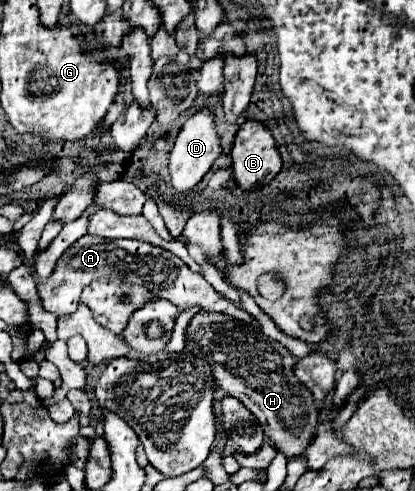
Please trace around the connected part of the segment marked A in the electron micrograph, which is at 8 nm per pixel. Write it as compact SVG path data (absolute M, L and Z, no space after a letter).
M89 234L79 238L71 248L67 248L67 252L57 262L57 268L51 274L51 280L37 282L37 290L43 300L43 308L57 316L67 316L67 314L75 312L75 308L79 306L81 290L91 280L101 280L107 276L121 278L123 282L147 286L149 292L153 292L159 298L169 300L179 310L197 306L203 312L221 312L221 314L233 316L235 320L255 322L245 310L233 306L227 298L223 298L219 292L215 292L213 286L201 274L189 270L189 266L175 254L171 254L163 248L157 248L153 244L141 242L141 240L109 240L109 238L99 238L99 236L89 236Z

